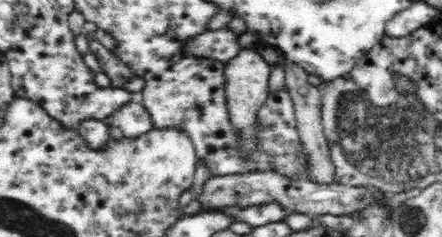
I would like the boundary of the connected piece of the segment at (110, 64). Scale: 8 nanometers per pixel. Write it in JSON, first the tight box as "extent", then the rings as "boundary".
{"extent":[89,40,133,88],"boundary":[[[98,40],[89,41],[89,51],[96,55],[102,73],[109,77],[109,87],[120,88],[133,75],[133,71],[120,58],[115,55],[113,50],[107,49]]]}

